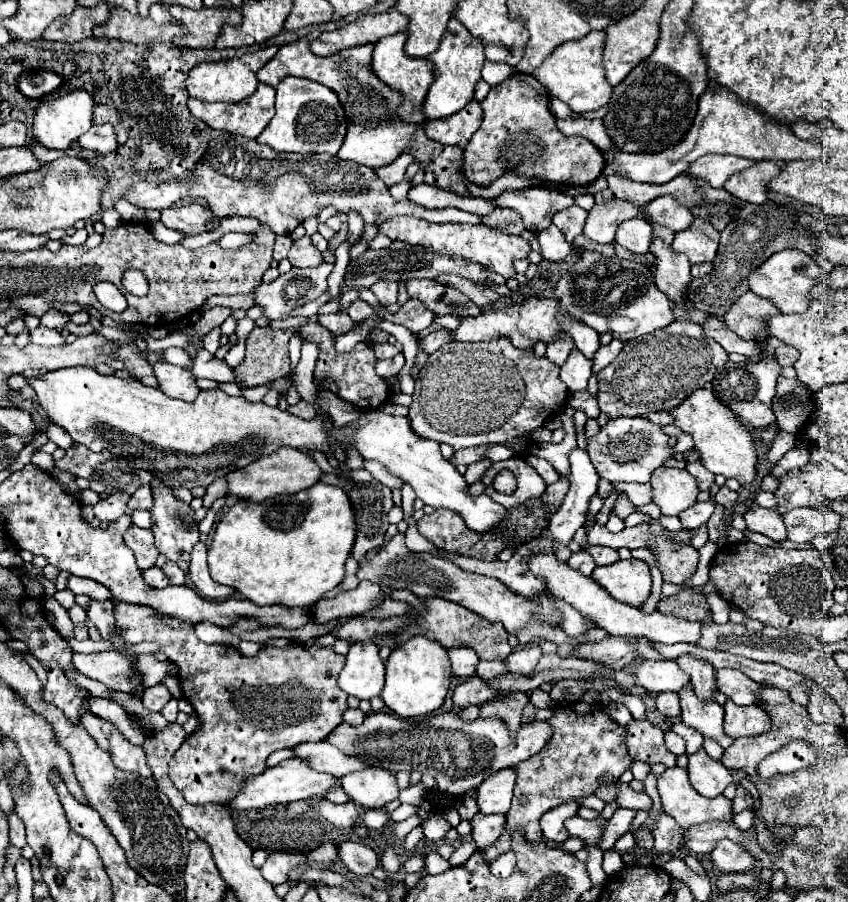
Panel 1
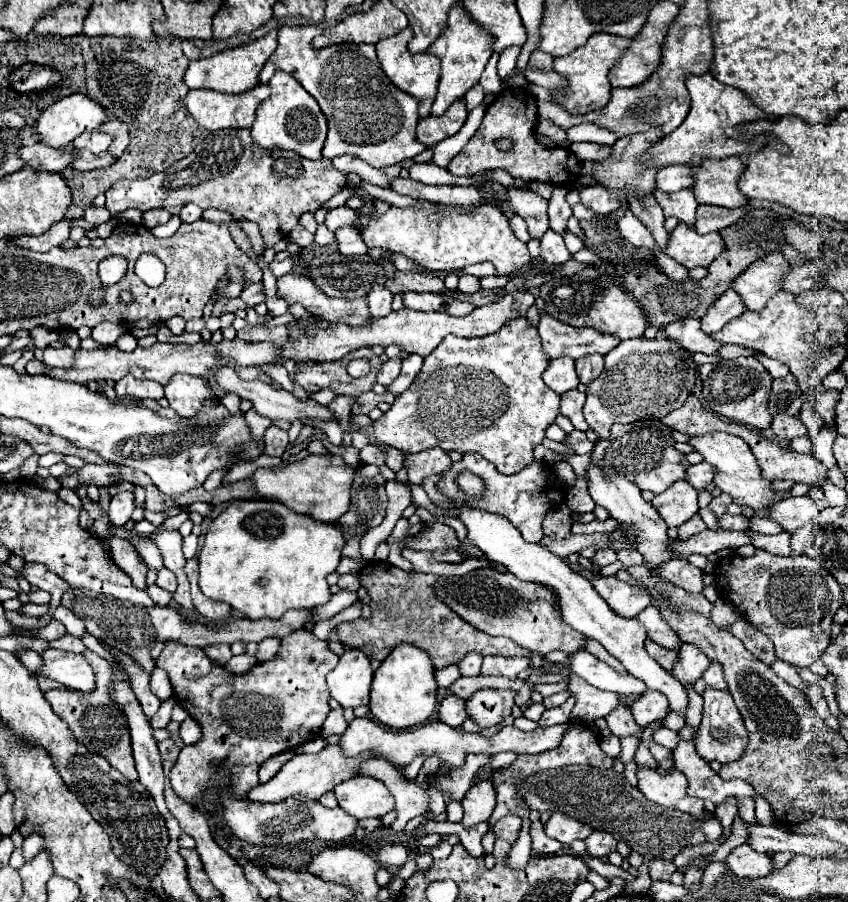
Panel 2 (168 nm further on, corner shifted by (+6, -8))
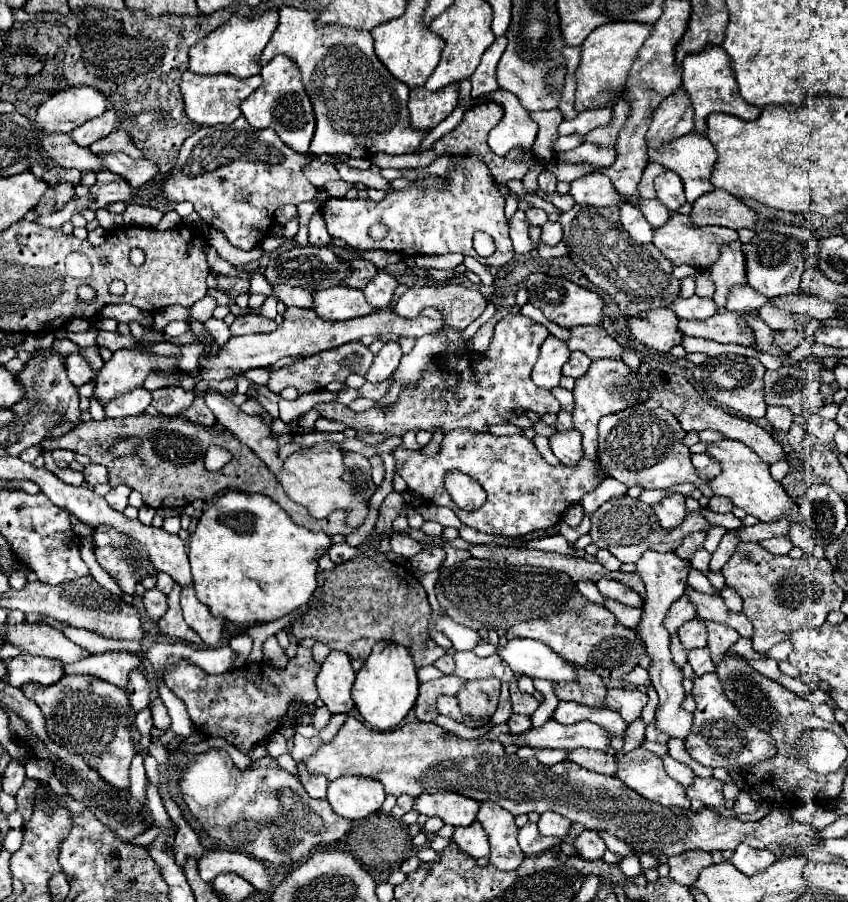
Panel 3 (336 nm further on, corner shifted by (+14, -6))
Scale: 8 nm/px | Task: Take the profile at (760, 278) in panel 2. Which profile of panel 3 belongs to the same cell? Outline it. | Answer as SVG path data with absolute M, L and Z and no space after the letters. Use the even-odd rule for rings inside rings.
M736 240L732 244L722 246L720 258L716 264L712 264L708 268L708 272L714 278L714 302L718 304L718 308L726 306L728 294L734 286L746 286L748 278L746 278L746 258L742 252L742 242Z

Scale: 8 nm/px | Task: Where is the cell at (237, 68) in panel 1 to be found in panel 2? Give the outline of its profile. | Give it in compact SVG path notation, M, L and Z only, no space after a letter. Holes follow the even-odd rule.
M276 30L268 32L266 36L258 38L256 42L216 52L210 58L192 60L192 64L186 70L184 82L186 82L188 88L212 88L212 90L218 90L218 92L228 92L228 94L252 90L254 86L258 86L258 82L260 82L258 74L260 74L264 62L270 58L270 54L274 50L276 50Z

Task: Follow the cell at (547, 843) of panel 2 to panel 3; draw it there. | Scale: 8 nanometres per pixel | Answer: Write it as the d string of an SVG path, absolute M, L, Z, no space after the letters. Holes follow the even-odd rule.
M528 822L520 828L520 834L518 834L518 842L520 842L520 848L526 856L536 856L536 854L542 854L546 852L548 848L554 848L554 846L560 846L562 840L560 838L546 838L538 832L536 824Z

